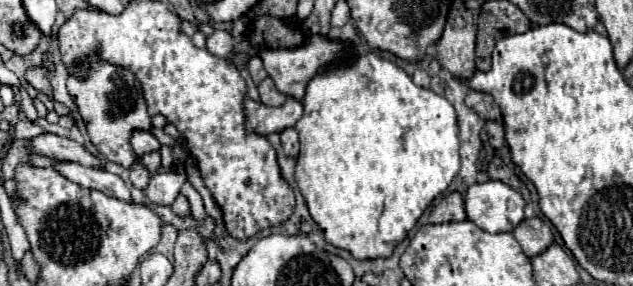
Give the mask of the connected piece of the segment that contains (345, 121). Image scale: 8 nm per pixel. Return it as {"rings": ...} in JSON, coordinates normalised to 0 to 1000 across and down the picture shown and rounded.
{"rings":[[[581,182],[575,196],[559,196],[553,224],[543,224],[550,231],[553,245],[559,245],[572,287],[562,294],[562,308],[553,308],[553,322],[540,322],[540,329],[553,329],[553,336],[540,336],[540,343],[531,343],[528,350],[528,371],[524,371],[524,273],[499,259],[487,308],[483,308],[483,336],[477,350],[480,364],[480,399],[477,413],[468,427],[468,462],[474,476],[474,545],[468,559],[468,643],[487,713],[487,734],[490,734],[490,755],[496,762],[496,776],[509,797],[512,811],[512,832],[531,860],[531,867],[540,867],[540,874],[550,874],[559,902],[572,909],[572,902],[610,902],[619,888],[619,874],[607,874],[607,853],[629,853],[638,839],[641,811],[654,797],[657,769],[667,755],[667,741],[682,713],[682,699],[698,678],[708,643],[714,636],[714,622],[724,608],[727,594],[727,448],[724,448],[724,413],[720,413],[720,392],[717,392],[717,371],[692,336],[689,322],[676,315],[676,308],[667,308],[667,301],[657,301],[651,287],[651,273],[635,245],[629,238],[622,217],[616,210],[607,210],[600,203],[597,189],[591,182]]]}

